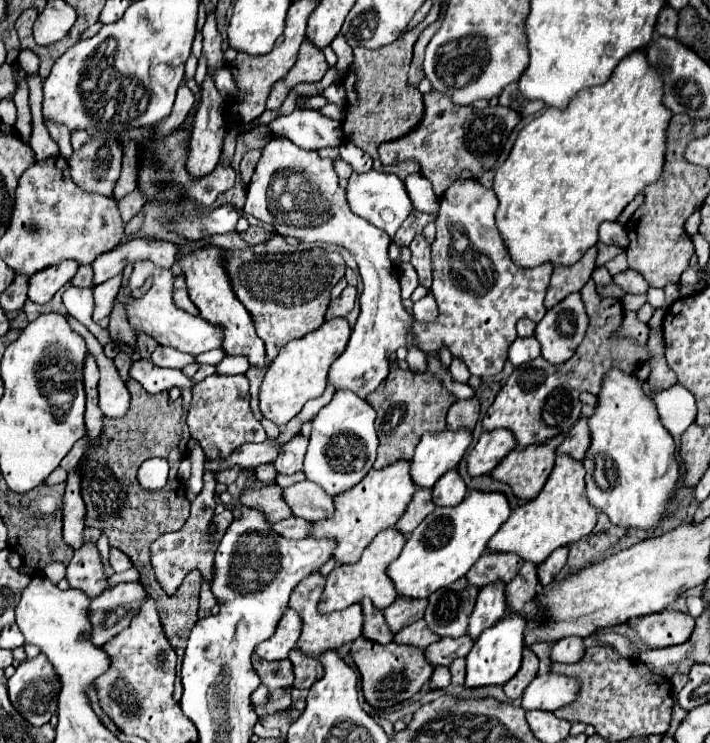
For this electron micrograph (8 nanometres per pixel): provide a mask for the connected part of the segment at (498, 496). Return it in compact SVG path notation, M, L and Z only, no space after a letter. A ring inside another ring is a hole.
M470 491L466 499L456 507L434 509L406 537L406 545L400 557L392 561L386 569L388 577L394 583L396 593L406 599L426 599L430 593L464 577L466 571L484 553L486 543L508 519L508 515L510 515L508 499L502 493L480 493L480 491ZM438 519L446 521L446 525L438 527L436 525Z

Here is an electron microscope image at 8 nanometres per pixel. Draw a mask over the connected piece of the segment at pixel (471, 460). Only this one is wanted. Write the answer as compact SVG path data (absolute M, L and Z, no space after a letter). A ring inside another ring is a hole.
M506 429L484 431L468 453L466 465L470 477L488 475L514 449L514 435Z

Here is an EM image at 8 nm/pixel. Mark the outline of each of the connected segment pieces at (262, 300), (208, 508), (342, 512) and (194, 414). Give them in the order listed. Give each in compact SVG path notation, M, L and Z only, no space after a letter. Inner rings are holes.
M314 247L310 251L296 251L288 255L256 255L250 249L226 249L224 251L224 269L228 269L228 277L234 289L234 295L250 309L250 317L254 317L254 327L258 337L262 337L266 347L266 359L272 361L278 351L310 331L316 331L324 323L324 313L330 303L330 289L344 277L344 259L336 251L326 251L322 247Z
M206 473L204 475L204 489L192 501L192 511L190 511L190 517L184 523L184 527L180 531L174 531L174 533L164 533L162 537L158 537L150 545L150 563L154 567L156 581L168 595L174 595L178 591L178 587L182 585L184 577L194 569L198 569L202 573L202 579L212 583L212 577L214 577L214 553L218 549L218 545L214 543L214 535L210 533L212 515L214 515L214 509L216 509L214 487L216 487L214 475Z
M396 461L394 465L386 469L372 469L364 479L362 485L354 485L350 493L342 493L342 497L334 497L334 515L326 521L312 521L314 529L310 529L308 537L330 537L338 541L338 549L334 549L334 559L342 565L356 563L366 549L366 545L388 527L394 527L394 523L402 517L406 511L406 505L410 503L412 495L416 493L416 487L410 479L410 463L408 461Z
M210 375L202 383L192 387L192 403L188 411L188 429L190 437L198 441L206 457L228 457L234 449L248 441L266 441L262 425L254 419L250 411L248 379L246 375Z

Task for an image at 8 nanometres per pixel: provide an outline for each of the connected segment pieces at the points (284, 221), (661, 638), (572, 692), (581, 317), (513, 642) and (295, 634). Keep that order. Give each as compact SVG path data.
M274 137L262 149L262 157L248 185L244 213L272 225L280 235L290 235L304 243L336 243L356 257L364 281L360 315L352 327L346 351L330 367L328 381L336 389L350 389L362 399L370 395L386 379L390 355L398 347L410 347L412 339L408 327L414 317L402 307L398 269L388 259L390 237L350 211L330 159L318 157L316 151L304 151L286 137Z
M662 611L656 615L644 615L630 621L632 627L636 627L640 639L654 647L670 647L680 645L690 639L694 629L694 619L688 613L678 611Z
M548 671L544 675L536 675L534 681L526 687L522 695L522 707L526 711L542 709L554 713L560 707L566 707L578 697L578 681L574 677L566 677L562 673Z
M572 293L552 307L536 325L534 337L542 347L542 357L552 365L568 361L582 343L586 327L588 315L580 293Z
M508 615L494 627L486 629L466 655L466 681L464 687L486 687L486 685L506 685L520 669L524 651L524 629L526 621L518 615Z
M286 609L282 613L282 621L276 627L276 633L270 639L258 643L256 653L266 661L286 659L300 637L300 629L302 629L302 621L298 613L292 609Z

